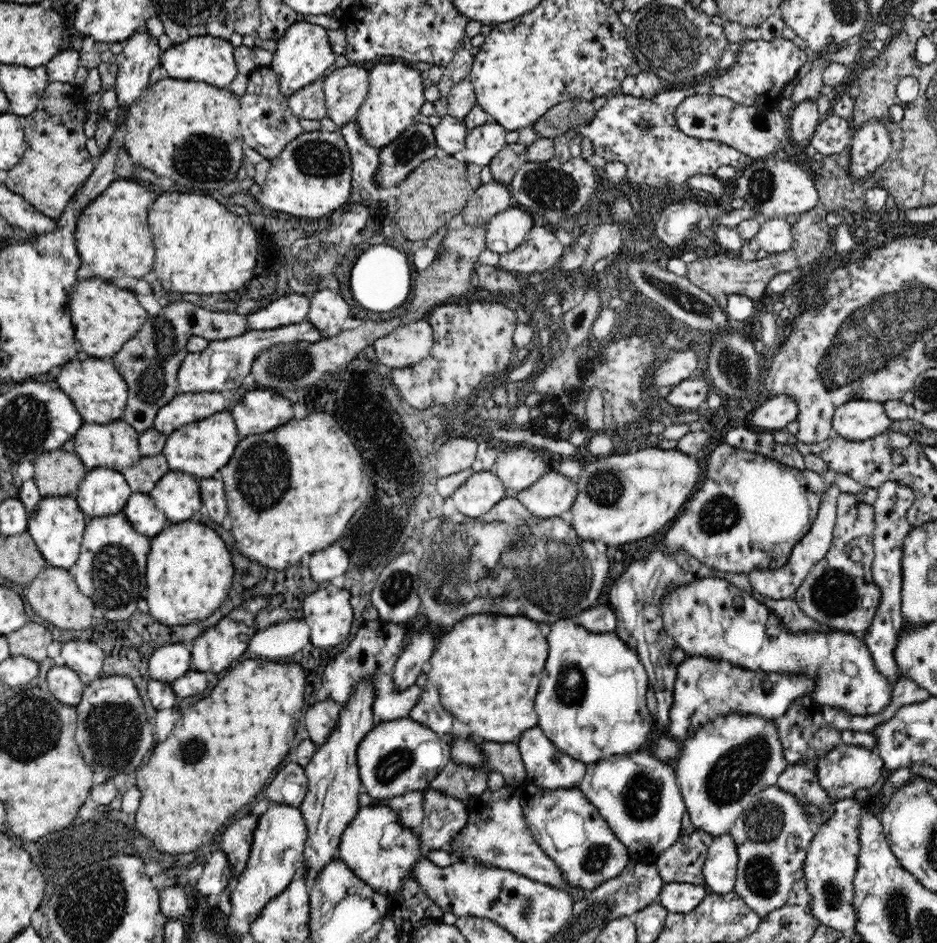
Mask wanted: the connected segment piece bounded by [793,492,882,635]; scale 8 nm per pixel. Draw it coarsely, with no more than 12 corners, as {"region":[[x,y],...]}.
{"region":[[841,492],[830,550],[793,595],[861,635],[882,596],[874,506]]}

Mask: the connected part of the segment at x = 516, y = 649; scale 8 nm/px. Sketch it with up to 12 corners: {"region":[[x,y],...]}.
{"region":[[476,614],[437,641],[427,681],[471,735],[538,724],[548,642]]}

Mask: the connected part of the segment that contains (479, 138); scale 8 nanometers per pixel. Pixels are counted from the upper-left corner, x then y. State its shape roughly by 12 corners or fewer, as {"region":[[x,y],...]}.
{"region":[[497,122],[467,129],[460,158],[488,166],[506,144]]}

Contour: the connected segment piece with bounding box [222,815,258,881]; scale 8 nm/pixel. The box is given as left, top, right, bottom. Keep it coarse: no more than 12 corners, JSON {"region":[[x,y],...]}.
{"region":[[258,816],[230,824],[222,850],[230,863],[230,881],[246,868]]}

